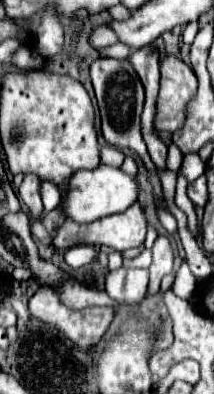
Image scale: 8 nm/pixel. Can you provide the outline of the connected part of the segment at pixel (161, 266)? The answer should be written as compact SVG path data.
M157 237L153 245L153 263L149 267L149 297L155 297L159 293L159 283L165 275L173 269L173 249L169 245L167 237Z

